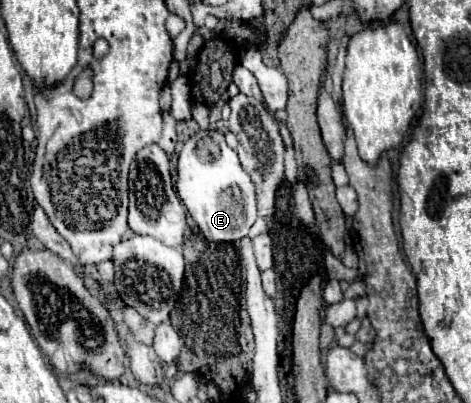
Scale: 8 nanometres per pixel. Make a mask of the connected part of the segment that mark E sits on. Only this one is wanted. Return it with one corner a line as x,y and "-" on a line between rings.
198,130
186,140
178,159
176,192
208,242
236,242
248,234
256,220
252,180
218,130

